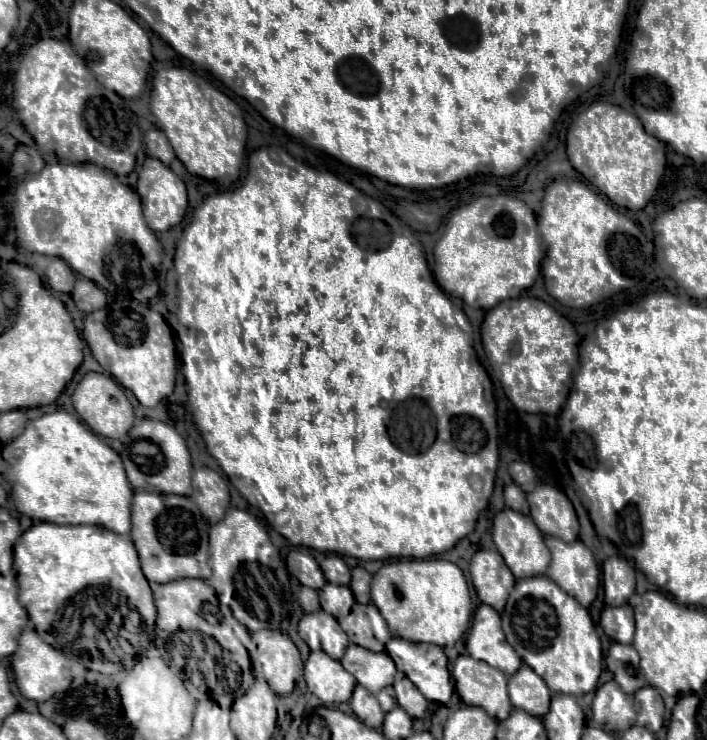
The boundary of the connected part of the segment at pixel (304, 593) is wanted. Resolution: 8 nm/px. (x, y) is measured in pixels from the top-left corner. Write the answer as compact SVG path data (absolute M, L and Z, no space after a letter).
M303 586L301 588L301 594L299 594L299 604L305 612L319 612L321 606L319 606L319 598L317 598L317 592L313 588L307 588Z

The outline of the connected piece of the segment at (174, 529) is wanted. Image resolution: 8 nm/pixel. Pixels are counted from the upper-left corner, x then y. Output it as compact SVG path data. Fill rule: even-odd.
M137 490L133 496L131 524L131 540L139 552L141 568L149 582L165 584L179 578L203 578L209 524L191 498Z

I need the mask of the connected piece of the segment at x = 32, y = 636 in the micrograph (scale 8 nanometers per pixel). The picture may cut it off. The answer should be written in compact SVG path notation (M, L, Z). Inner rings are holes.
M27 628L19 636L19 648L11 658L11 666L13 666L15 682L21 690L21 694L29 700L35 700L35 702L43 702L43 700L49 700L57 692L65 692L73 680L71 678L71 664L69 664L67 656L63 652L55 650L53 646L49 646L47 642L43 642L33 628Z

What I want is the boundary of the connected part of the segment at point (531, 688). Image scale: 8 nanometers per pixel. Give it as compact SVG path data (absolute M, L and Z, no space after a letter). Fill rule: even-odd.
M523 664L513 676L509 676L509 698L515 708L541 718L549 710L551 692L543 678Z

